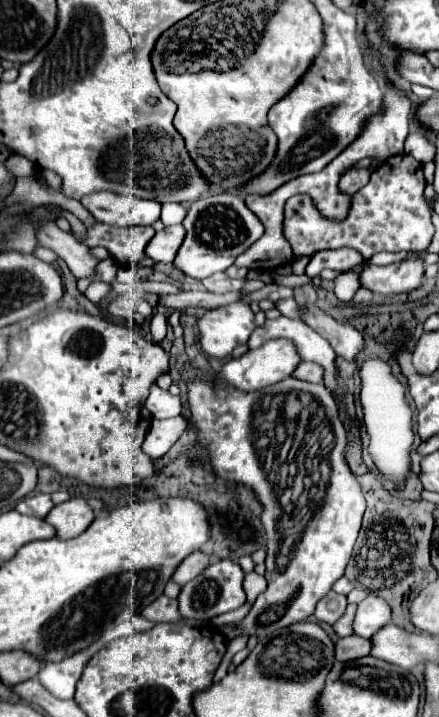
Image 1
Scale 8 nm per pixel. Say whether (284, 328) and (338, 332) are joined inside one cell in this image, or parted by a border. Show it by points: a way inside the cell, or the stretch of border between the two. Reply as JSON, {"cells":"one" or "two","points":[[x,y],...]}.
{"cells":"two","points":[[303,319],[312,329],[315,329],[320,335],[324,336],[324,339],[330,343],[337,356]]}

